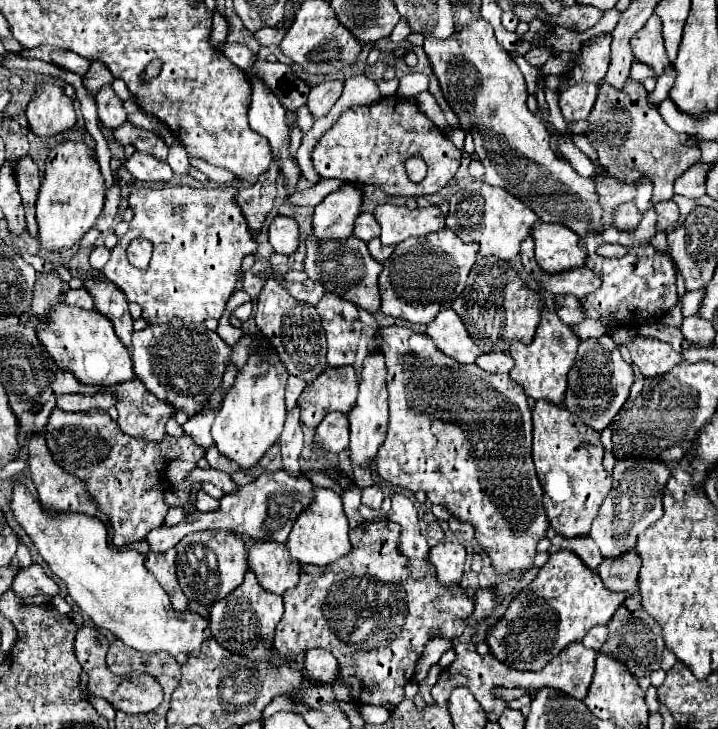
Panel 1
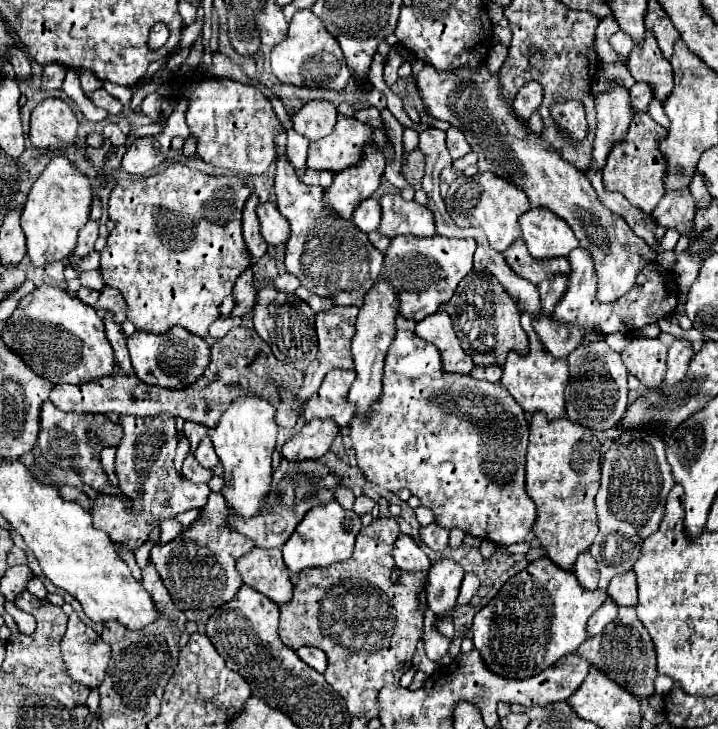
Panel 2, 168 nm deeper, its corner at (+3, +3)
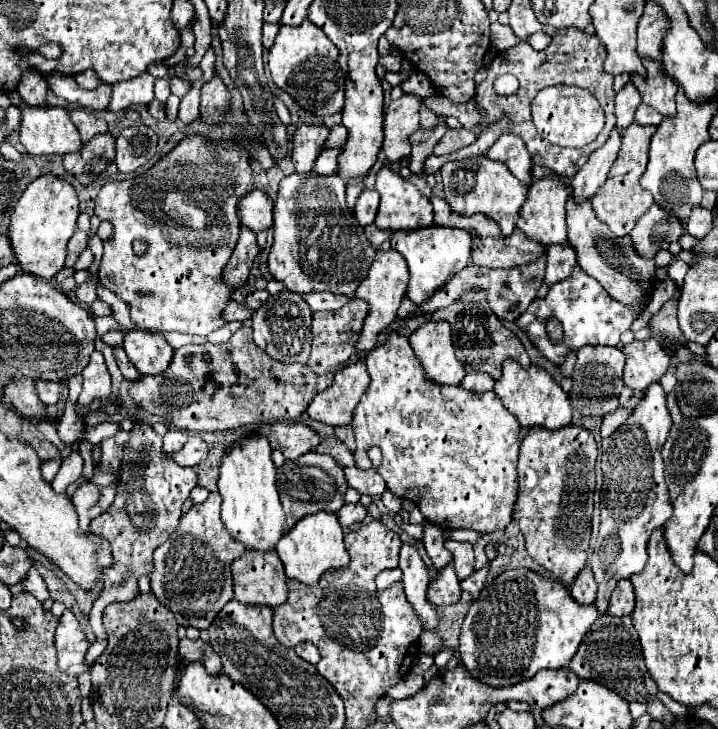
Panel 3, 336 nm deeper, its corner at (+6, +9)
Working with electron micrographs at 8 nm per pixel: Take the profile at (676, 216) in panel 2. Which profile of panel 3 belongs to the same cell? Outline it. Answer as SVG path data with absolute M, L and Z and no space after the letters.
M657 204L649 208L641 220L637 220L631 236L633 248L643 258L655 258L659 250L665 250L671 242L677 242L677 238L685 232L685 226L679 220L673 220L667 212L661 212Z

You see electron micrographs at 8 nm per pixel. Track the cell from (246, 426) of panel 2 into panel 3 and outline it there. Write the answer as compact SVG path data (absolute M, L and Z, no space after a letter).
M243 436L237 438L231 450L221 460L221 522L227 532L247 550L271 552L285 534L285 512L275 486L275 474L277 468L271 460L271 448L263 436L261 440L245 440Z

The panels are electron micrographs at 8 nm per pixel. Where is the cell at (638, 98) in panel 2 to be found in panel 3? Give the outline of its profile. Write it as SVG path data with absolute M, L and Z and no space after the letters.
M629 82L625 88L615 96L615 116L617 116L617 130L625 130L633 122L633 114L641 104L641 96L637 88Z

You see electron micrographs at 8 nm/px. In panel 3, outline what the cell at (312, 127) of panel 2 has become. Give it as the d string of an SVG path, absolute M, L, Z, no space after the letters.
M301 126L293 136L293 164L297 172L311 172L321 154L329 130L325 126Z

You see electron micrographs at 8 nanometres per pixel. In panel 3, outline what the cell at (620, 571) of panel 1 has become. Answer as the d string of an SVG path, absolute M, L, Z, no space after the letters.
M621 580L615 588L615 592L611 594L607 614L609 616L629 616L633 612L633 608L635 608L633 586L629 580Z

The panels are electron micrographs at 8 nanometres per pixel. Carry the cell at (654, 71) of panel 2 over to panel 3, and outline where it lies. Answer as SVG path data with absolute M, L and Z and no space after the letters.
M643 60L647 76L641 80L641 76L633 76L633 86L641 94L641 102L655 108L661 116L675 116L675 94L677 86L669 76L661 72L661 62Z

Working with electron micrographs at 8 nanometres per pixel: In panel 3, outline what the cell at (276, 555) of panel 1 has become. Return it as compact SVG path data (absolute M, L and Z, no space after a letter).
M245 552L243 558L231 564L233 572L233 600L249 606L279 606L287 600L287 576L275 552Z

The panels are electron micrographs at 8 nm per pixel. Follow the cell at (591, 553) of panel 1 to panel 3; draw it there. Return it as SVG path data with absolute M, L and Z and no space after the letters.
M591 568L581 570L581 576L577 576L577 580L571 586L571 596L575 602L579 604L595 604L595 596L597 596L597 582L593 580L593 572Z

